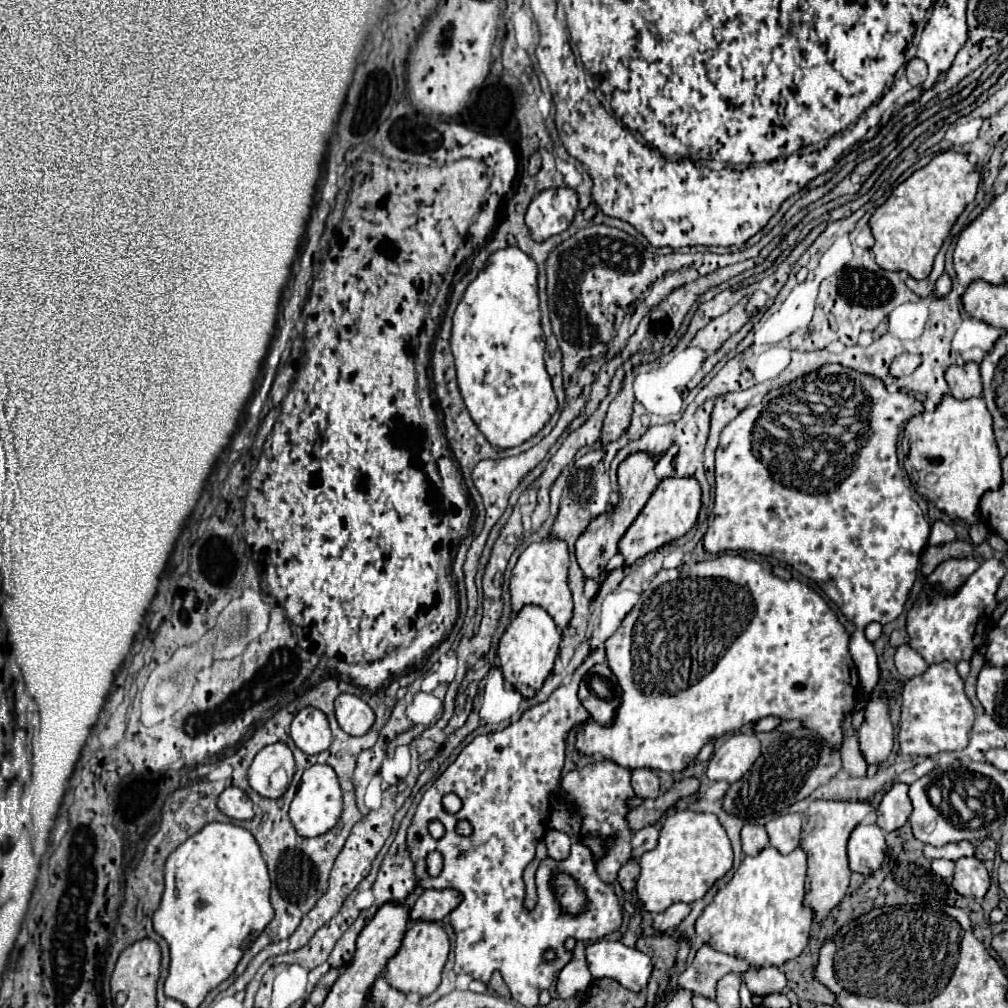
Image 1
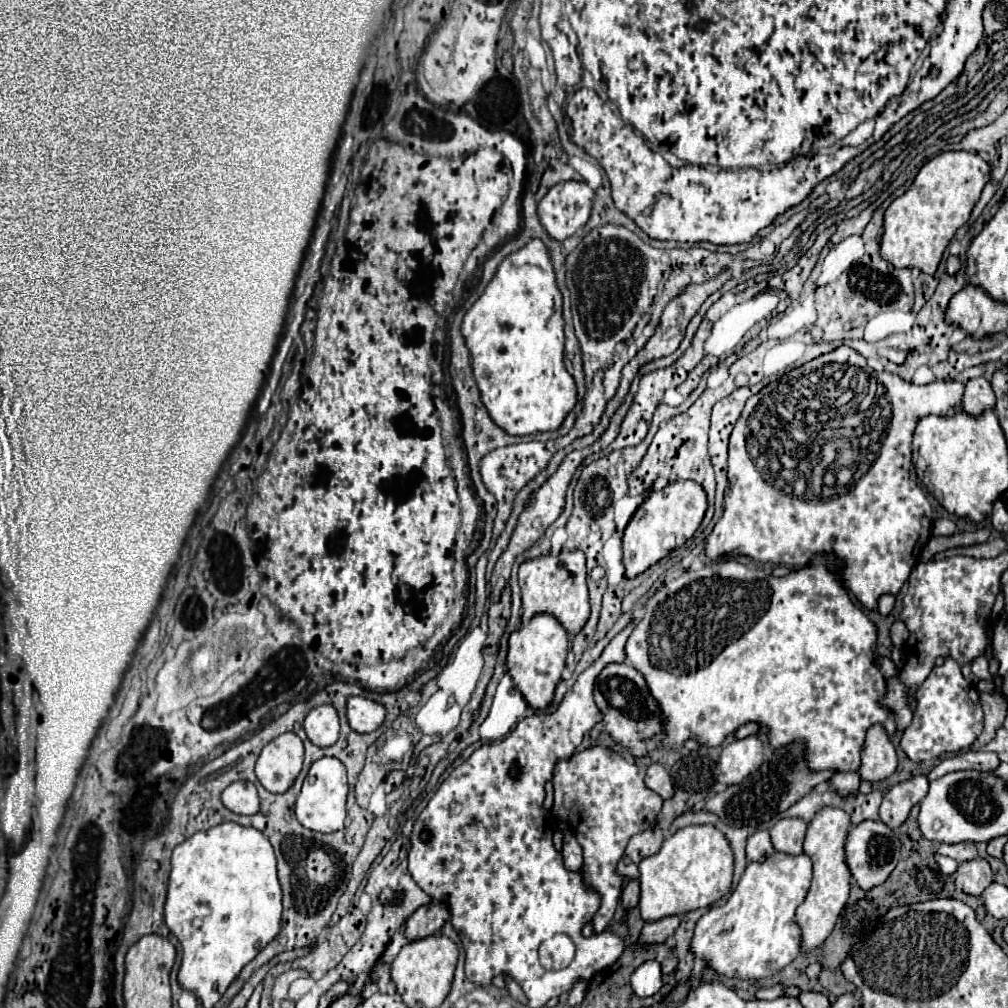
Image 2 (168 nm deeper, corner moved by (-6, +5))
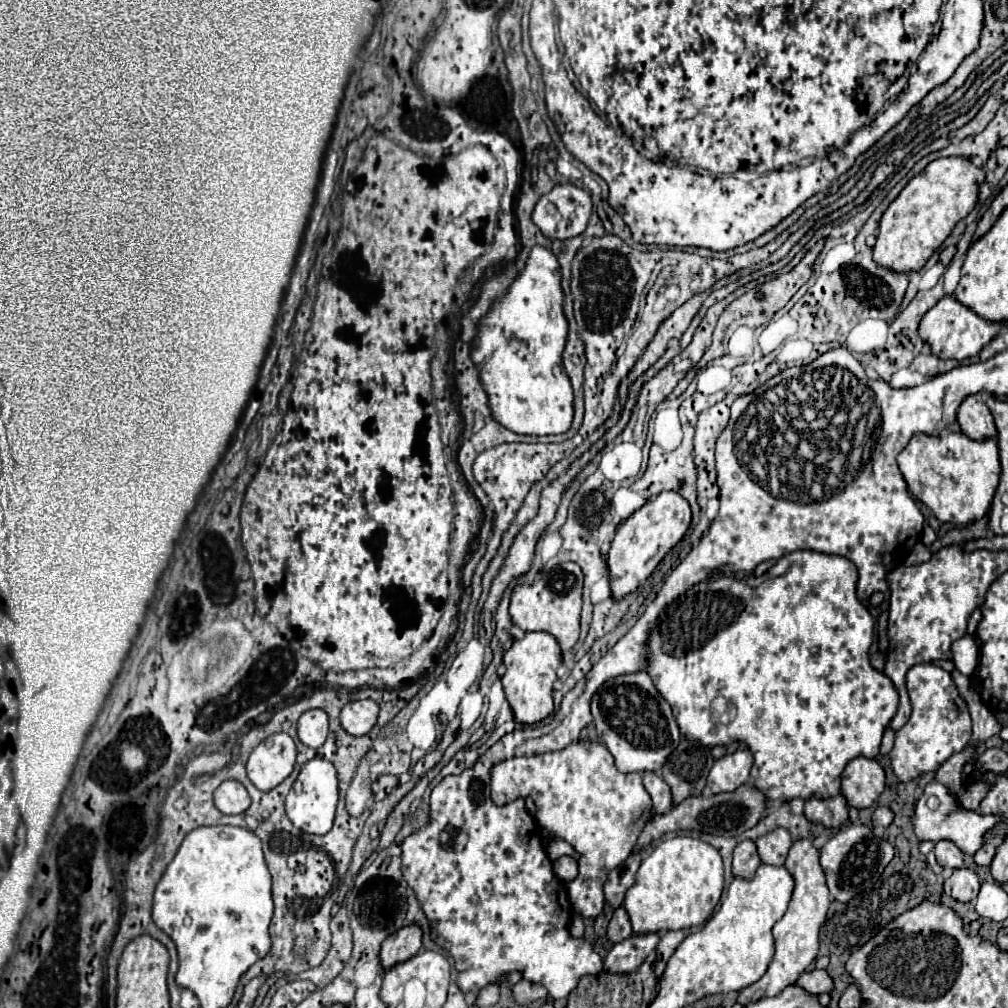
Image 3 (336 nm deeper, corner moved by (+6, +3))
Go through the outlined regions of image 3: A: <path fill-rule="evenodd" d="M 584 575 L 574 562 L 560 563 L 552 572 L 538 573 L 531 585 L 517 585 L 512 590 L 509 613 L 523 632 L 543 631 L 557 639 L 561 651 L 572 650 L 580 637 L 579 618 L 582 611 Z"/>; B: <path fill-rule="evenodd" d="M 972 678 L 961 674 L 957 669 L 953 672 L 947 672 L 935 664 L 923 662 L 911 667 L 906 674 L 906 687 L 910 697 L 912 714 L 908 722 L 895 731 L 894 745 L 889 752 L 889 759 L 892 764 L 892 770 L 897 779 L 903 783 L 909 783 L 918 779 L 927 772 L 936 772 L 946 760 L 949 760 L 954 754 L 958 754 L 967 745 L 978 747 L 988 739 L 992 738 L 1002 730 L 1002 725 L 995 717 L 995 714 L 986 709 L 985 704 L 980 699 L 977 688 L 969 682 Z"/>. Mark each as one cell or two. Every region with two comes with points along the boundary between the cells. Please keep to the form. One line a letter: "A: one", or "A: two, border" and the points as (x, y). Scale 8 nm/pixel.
A: one
B: two, border (951, 673), (950, 676), (956, 686), (958, 695), (965, 702), (971, 718), (970, 744)

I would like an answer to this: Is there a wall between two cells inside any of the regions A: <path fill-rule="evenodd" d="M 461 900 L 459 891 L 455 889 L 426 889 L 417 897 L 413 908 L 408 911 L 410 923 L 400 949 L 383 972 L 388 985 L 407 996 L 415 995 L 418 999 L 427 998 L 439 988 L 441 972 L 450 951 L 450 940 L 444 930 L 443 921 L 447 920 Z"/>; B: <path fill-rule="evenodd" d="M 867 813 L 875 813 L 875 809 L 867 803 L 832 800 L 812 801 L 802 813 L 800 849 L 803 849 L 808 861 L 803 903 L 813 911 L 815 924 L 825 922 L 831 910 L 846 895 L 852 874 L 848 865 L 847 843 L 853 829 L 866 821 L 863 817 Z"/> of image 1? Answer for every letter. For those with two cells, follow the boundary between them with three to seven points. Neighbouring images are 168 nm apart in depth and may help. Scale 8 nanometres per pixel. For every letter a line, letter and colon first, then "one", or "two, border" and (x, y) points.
A: two, border (410, 923), (414, 920), (431, 920), (442, 923)
B: one

